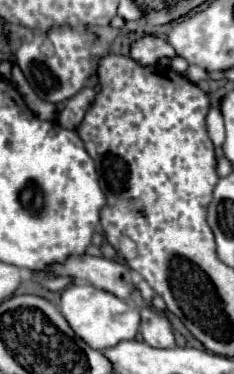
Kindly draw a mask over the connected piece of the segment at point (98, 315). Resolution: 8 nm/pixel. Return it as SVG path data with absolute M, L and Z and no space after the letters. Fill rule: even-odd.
M74 284L62 292L60 312L68 320L70 328L88 346L96 350L108 350L122 340L134 340L140 326L140 312L132 304L116 298L110 292L94 288L92 284Z

